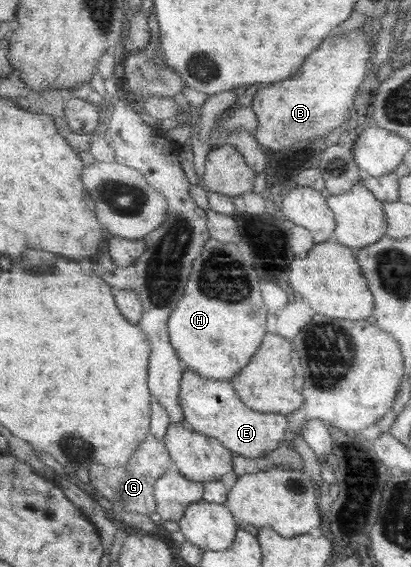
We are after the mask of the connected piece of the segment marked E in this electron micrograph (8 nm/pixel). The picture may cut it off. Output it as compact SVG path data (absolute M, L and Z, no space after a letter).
M192 370L186 371L185 375L181 383L181 406L188 427L204 435L214 436L234 455L252 459L268 455L284 441L289 424L285 415L250 409L228 381L208 379Z

